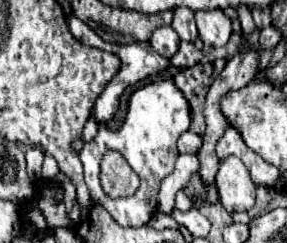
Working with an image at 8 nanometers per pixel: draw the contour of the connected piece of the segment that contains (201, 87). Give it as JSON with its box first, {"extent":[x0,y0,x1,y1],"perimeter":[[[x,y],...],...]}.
{"extent":[174,59,226,135],"perimeter":[[[218,59],[210,65],[196,65],[192,69],[180,71],[174,77],[174,83],[180,87],[180,91],[186,95],[186,99],[190,101],[190,107],[192,107],[192,125],[190,125],[192,133],[198,133],[198,135],[204,133],[204,127],[206,127],[204,115],[202,115],[204,97],[206,97],[210,83],[222,73],[224,65],[226,65],[226,61]]]}

